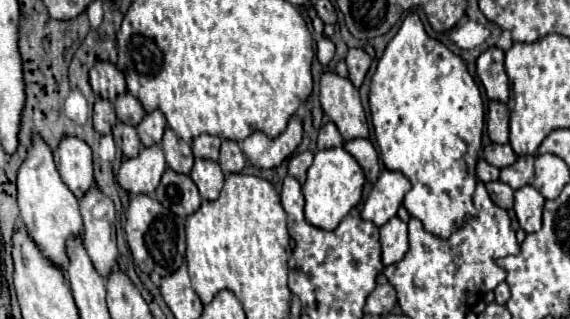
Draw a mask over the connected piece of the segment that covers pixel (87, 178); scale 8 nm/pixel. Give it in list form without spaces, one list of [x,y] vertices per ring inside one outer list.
[[[64,136],[54,152],[58,156],[58,172],[64,184],[76,198],[82,198],[94,184],[90,146],[76,136]]]

